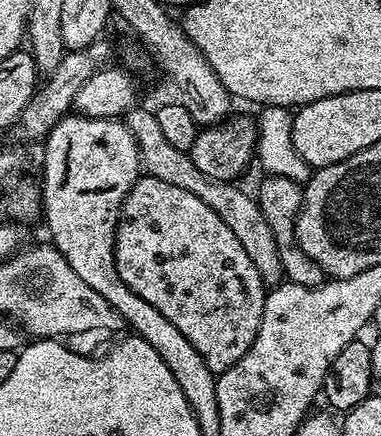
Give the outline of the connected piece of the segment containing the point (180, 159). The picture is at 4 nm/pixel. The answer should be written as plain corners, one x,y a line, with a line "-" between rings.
138,104
132,110
126,111
123,115
123,121
135,136
137,146
141,149
141,165
144,173
151,178
163,180
166,184
175,184
179,188
184,188
186,192
191,192
203,200
227,224
231,232
239,239
239,244
246,249
247,256
258,269
260,278
267,286
278,285
284,274
282,272
282,261
279,260
279,250
276,247
275,236
272,235
271,226
267,224
265,214
259,208
256,197
245,190
240,190
237,184
233,182
220,182
211,180
195,168
191,156
179,148
175,148
165,139
163,132
159,129
159,120
152,109
144,110
144,105

